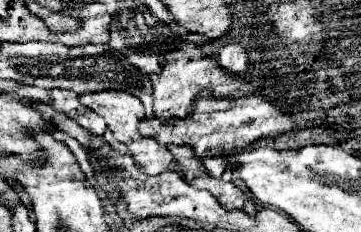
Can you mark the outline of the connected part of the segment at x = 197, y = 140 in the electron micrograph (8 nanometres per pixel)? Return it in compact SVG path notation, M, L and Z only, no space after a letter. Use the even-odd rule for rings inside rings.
M203 93L197 97L193 111L185 119L171 121L169 125L161 121L141 121L139 133L141 137L151 137L161 145L189 145L195 151L195 157L205 163L205 169L211 177L223 177L221 165L217 165L217 157L221 151L245 151L257 141L271 141L277 139L281 133L287 133L293 129L291 115L281 113L275 105L271 105L267 99L251 95L241 99L213 99L211 93Z

